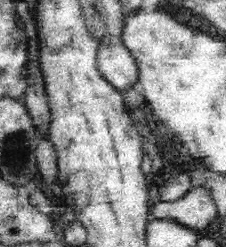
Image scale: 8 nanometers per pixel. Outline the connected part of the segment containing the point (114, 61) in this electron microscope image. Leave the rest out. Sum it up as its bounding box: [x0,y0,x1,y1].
[98,42,139,91]

